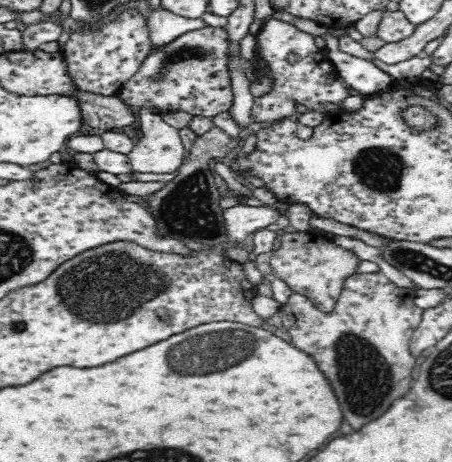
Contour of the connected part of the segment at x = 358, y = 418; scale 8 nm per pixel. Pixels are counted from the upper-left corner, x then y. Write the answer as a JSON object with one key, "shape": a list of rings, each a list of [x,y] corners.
{"shape":[[[376,271],[351,274],[330,311],[320,311],[309,297],[299,293],[293,293],[280,306],[283,329],[291,335],[295,347],[319,358],[319,366],[327,370],[327,378],[331,378],[331,386],[335,386],[335,398],[339,398],[339,406],[343,406],[343,416],[355,430],[379,418],[391,402],[409,388],[411,370],[416,361],[410,354],[410,340],[424,312],[413,300],[414,289],[400,288],[381,271]]]}

